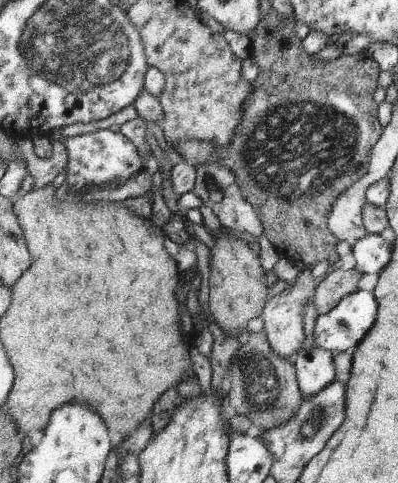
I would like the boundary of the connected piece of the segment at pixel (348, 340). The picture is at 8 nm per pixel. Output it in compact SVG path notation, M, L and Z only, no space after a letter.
M372 290L356 291L345 297L338 306L325 315L319 315L313 331L315 343L332 354L344 353L348 349L356 350L362 336L368 332L368 328L372 328L376 320L374 316L376 316L376 300Z

